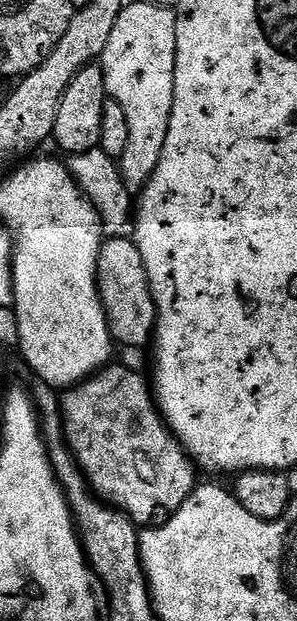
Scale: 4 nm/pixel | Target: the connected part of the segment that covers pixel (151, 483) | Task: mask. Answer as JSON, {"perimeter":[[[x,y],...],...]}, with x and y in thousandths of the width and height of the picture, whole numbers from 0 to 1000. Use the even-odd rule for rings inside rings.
{"perimeter":[[[364,586],[286,615],[242,622],[209,636],[212,700],[266,757],[293,768],[293,781],[364,815],[428,829],[458,849],[505,850],[569,836],[653,792],[663,752],[589,697],[562,688],[522,646],[515,622],[428,589]]]}

